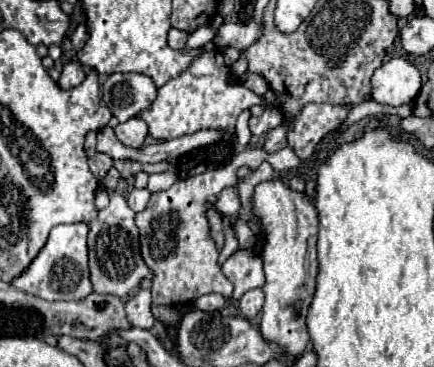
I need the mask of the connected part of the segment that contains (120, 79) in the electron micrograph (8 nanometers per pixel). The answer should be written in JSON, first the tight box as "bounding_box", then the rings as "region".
{"bounding_box":[101,73,157,123],"region":[[[113,73],[103,83],[101,93],[103,103],[121,123],[125,123],[153,103],[157,87],[149,77],[139,73]]]}

